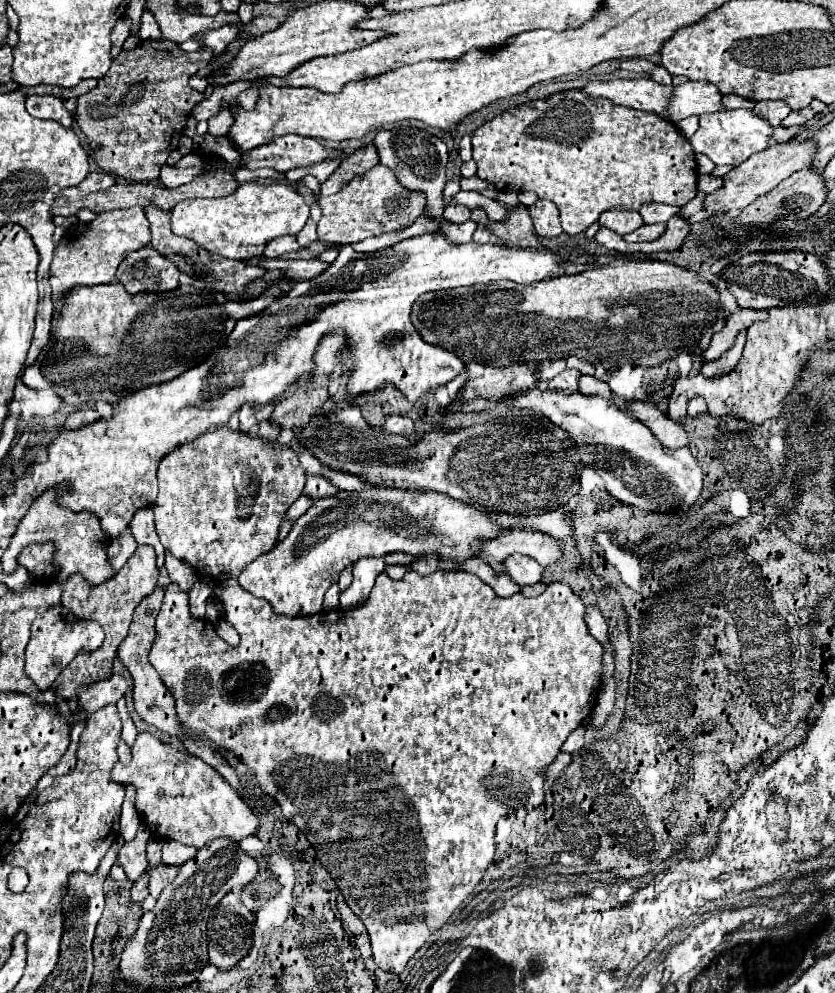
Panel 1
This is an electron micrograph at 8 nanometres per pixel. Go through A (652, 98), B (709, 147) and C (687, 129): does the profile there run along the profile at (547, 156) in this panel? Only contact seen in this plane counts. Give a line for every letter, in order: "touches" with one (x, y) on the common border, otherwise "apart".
A: touches (624, 105)
B: touches (691, 147)
C: touches (680, 133)

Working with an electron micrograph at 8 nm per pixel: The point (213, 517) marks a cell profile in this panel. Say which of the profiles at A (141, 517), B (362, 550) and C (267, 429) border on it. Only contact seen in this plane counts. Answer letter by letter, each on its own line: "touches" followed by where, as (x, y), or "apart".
A: touches (156, 530)
B: touches (257, 557)
C: touches (266, 439)

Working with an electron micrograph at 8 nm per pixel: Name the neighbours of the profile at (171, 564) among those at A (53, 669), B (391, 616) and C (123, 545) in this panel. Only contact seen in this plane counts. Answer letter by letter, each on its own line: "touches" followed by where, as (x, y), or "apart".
A: apart
B: touches (180, 586)
C: apart

